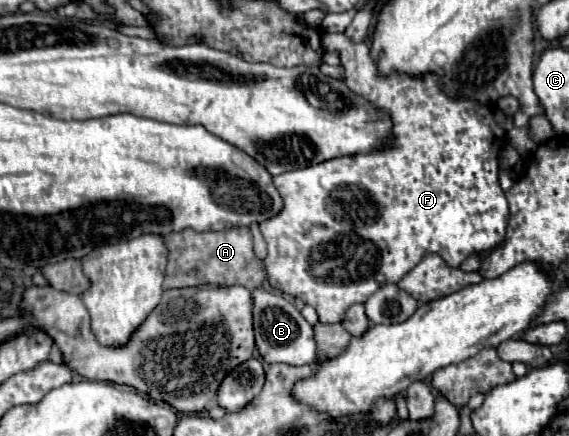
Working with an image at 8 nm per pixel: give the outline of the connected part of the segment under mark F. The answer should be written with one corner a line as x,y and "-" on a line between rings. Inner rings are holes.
321,33
321,47
325,53
337,53
341,59
341,67
343,67
343,83
357,93
359,97
363,97
365,101
369,101
377,111
383,111
385,115
389,115
391,119
391,133
389,133
389,145
373,149
369,153
353,153
353,155
343,155
343,157
335,157
329,161
323,161
319,165
311,165
305,169
295,169
295,171
287,171
283,175
273,177
273,185
277,187
281,199
283,199
283,209
263,221
261,233
267,241
267,257
263,259
263,267
267,273
267,281
269,285
275,289
279,289
285,295
293,295
299,297
303,303
315,307
319,321
321,323
339,323
345,307
353,305
353,303
365,303
365,299
369,295
373,295
381,285
385,283
397,283
405,273
409,273
417,263
421,263
429,253
437,253
443,257
443,261
449,267
459,267
467,257
475,255
475,253
483,253
489,249
495,249
503,237
505,237
505,229
507,229
507,221
509,221
509,207
507,207
507,199
503,189
499,187
497,181
497,171
499,171
499,147
505,141
505,131
495,123
493,119
493,109
487,105
479,105
473,101
453,101
447,99
441,89
439,89
439,79
435,75
425,75
423,79
411,79
407,75
389,75
389,77
379,77
377,69
373,67
373,61
369,59
369,45
365,41
353,41
351,37
347,37
345,33

